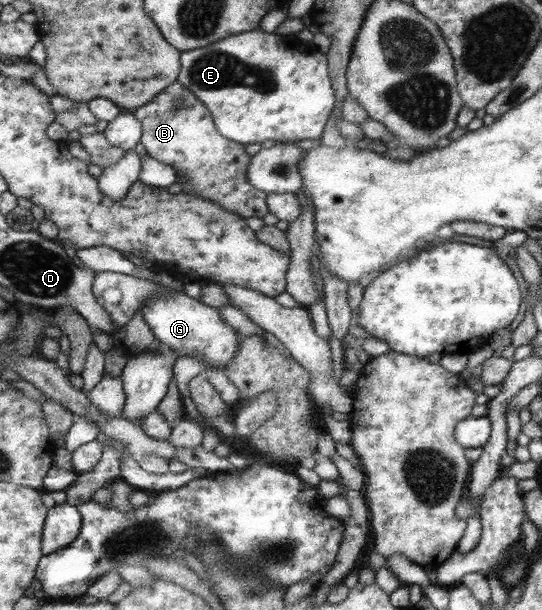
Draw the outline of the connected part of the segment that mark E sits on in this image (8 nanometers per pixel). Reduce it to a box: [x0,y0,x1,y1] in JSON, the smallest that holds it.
[175,29,335,145]

